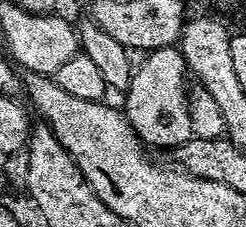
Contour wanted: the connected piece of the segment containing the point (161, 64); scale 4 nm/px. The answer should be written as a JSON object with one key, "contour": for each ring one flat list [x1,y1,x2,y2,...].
{"contour":[[176,46,160,47,158,51,148,52,142,59,145,60,141,64,139,62,136,64,133,77,123,95,123,98,125,98,125,104,123,104,125,119,131,125,131,129,135,129,135,133,141,138,141,142,150,148,169,147,169,149,175,149,194,138,191,129,191,117,189,116,187,82,185,83,185,75,187,79,185,59]]}

